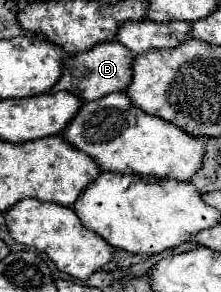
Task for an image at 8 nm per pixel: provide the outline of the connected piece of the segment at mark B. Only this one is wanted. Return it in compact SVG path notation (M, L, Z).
M112 40L112 42L98 44L88 52L78 52L68 56L62 64L62 78L52 86L50 92L68 90L78 98L82 98L84 102L88 102L88 100L102 98L110 92L126 90L126 86L130 84L130 78L132 78L132 52L120 42Z

